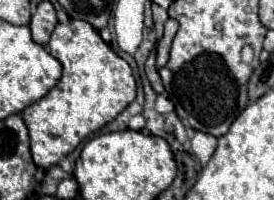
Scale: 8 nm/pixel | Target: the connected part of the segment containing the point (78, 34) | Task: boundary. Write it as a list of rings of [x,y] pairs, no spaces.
[[[85,20],[57,24],[47,44],[51,56],[63,64],[63,76],[41,100],[27,106],[21,116],[29,128],[33,162],[41,168],[59,164],[91,132],[97,132],[135,100],[135,78],[131,66],[117,56],[99,32]]]

